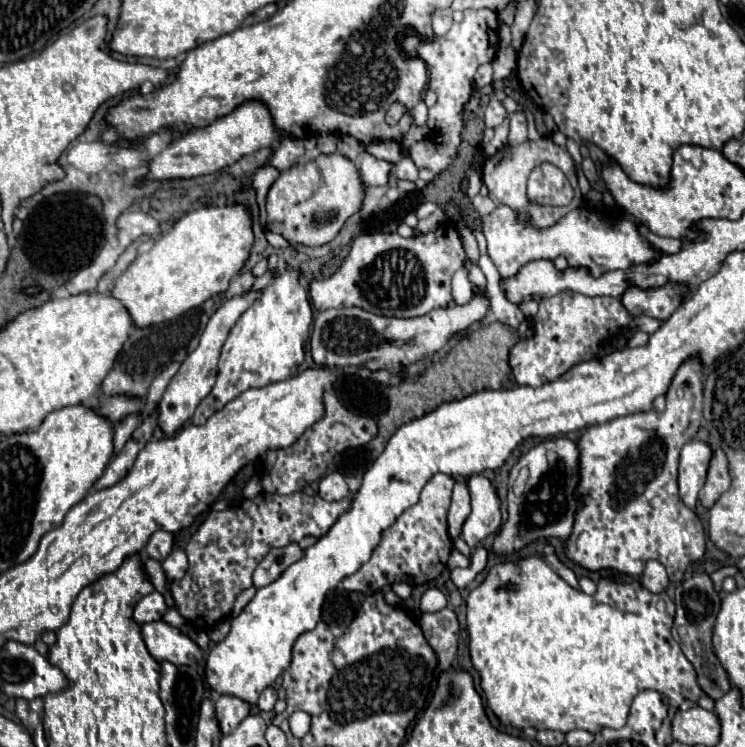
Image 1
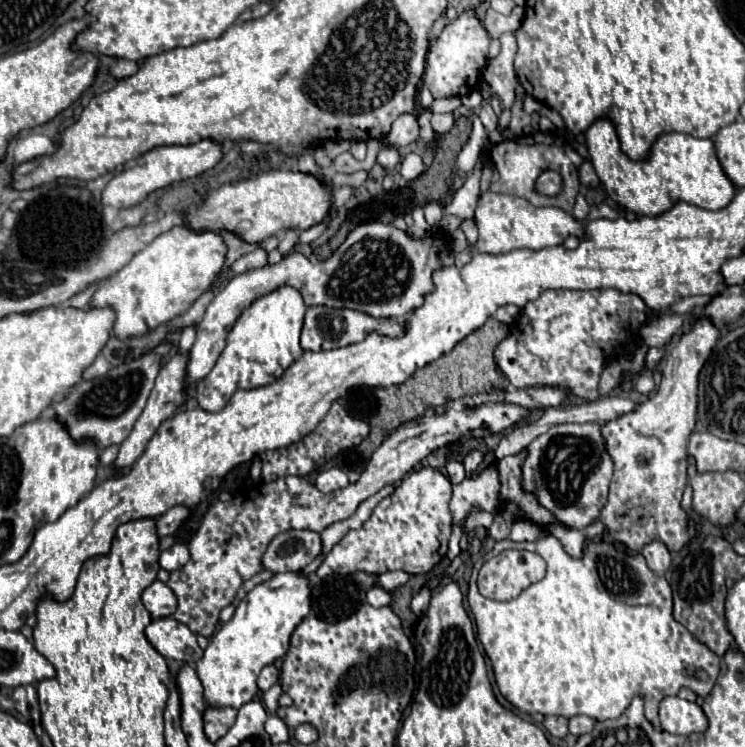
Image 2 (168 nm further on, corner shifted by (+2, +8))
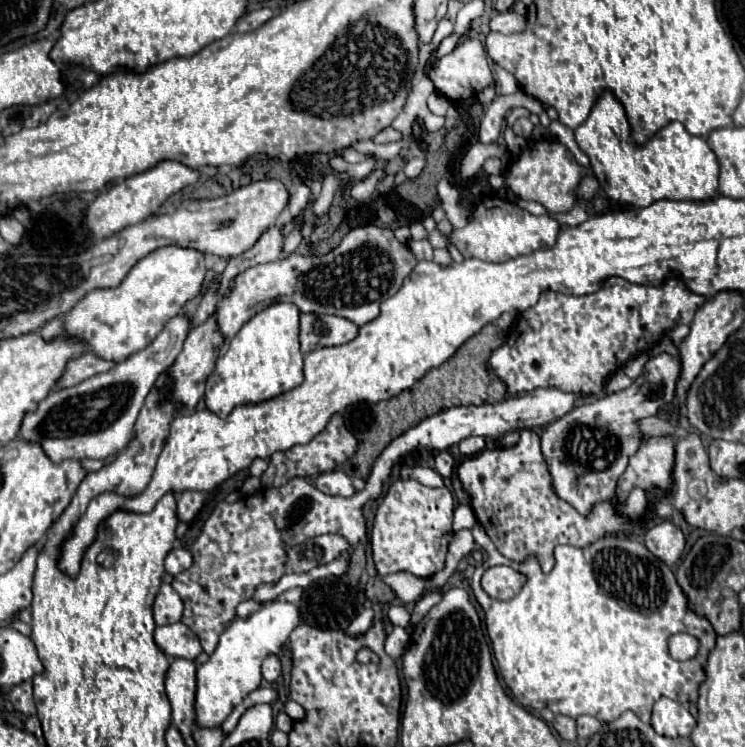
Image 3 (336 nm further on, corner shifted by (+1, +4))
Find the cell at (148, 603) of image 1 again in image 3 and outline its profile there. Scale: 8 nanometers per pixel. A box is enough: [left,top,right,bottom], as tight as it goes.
[153,584,183,626]

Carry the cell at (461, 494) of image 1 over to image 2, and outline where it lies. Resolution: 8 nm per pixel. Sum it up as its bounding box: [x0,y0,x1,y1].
[446,458,466,484]

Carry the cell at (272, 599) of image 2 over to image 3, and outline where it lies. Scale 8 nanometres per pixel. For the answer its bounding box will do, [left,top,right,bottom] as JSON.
[195,600,301,728]

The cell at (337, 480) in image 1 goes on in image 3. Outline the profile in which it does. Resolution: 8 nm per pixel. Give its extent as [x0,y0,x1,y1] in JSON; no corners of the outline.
[317,470,355,496]

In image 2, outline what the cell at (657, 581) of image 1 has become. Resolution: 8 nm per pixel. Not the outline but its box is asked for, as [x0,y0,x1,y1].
[642,540,672,574]

